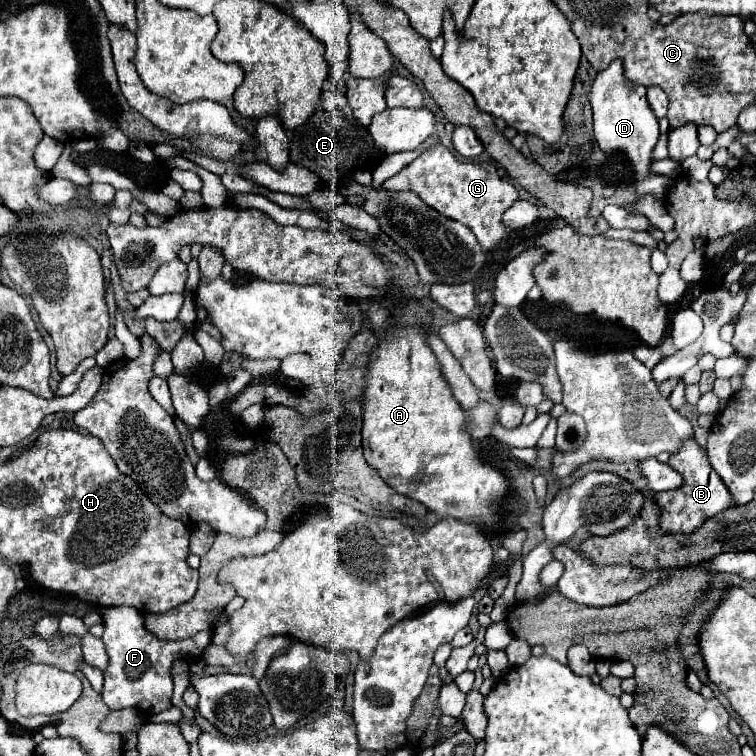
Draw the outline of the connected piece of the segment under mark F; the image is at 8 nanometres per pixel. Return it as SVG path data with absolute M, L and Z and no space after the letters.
M109 607L103 611L103 627L105 633L101 641L105 643L105 651L109 655L109 665L105 667L105 683L101 697L109 709L135 707L145 715L155 715L171 707L173 695L173 679L171 665L175 659L193 661L203 655L205 647L211 641L211 633L203 631L195 635L195 639L185 641L163 641L149 633L143 625L143 615L135 607Z

